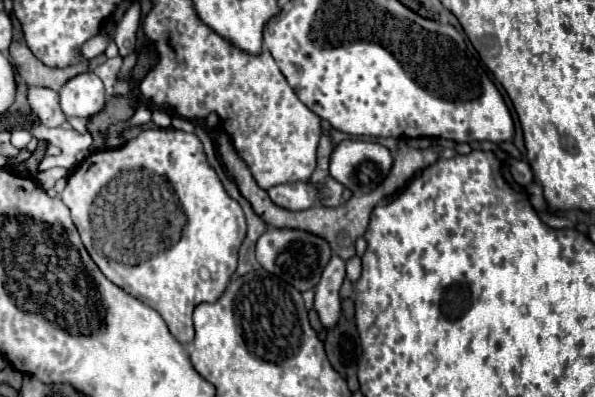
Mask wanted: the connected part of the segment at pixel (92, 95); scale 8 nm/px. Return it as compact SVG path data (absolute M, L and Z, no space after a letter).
M83 72L71 78L61 90L61 108L65 116L91 118L105 106L105 88L97 74Z

